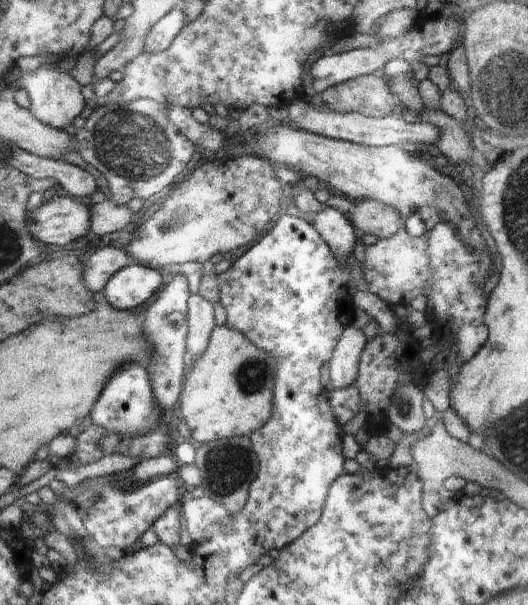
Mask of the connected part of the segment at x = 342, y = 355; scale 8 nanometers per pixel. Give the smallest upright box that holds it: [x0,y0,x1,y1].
[329,325,367,389]

